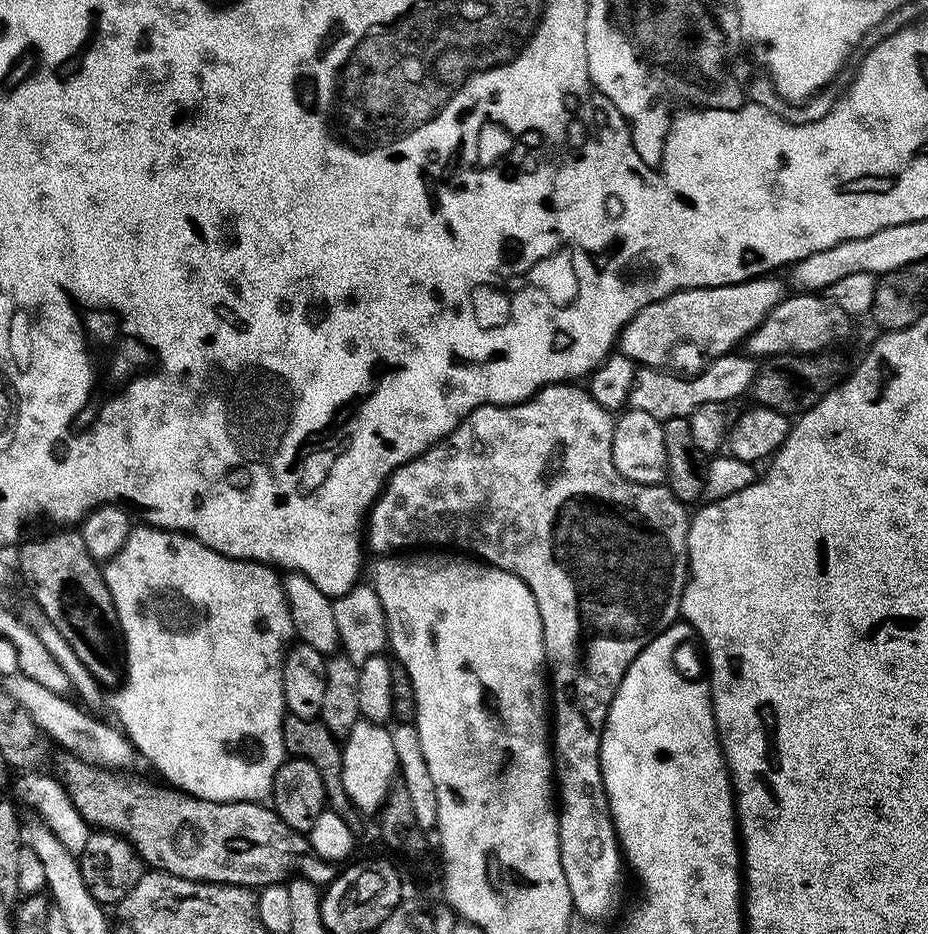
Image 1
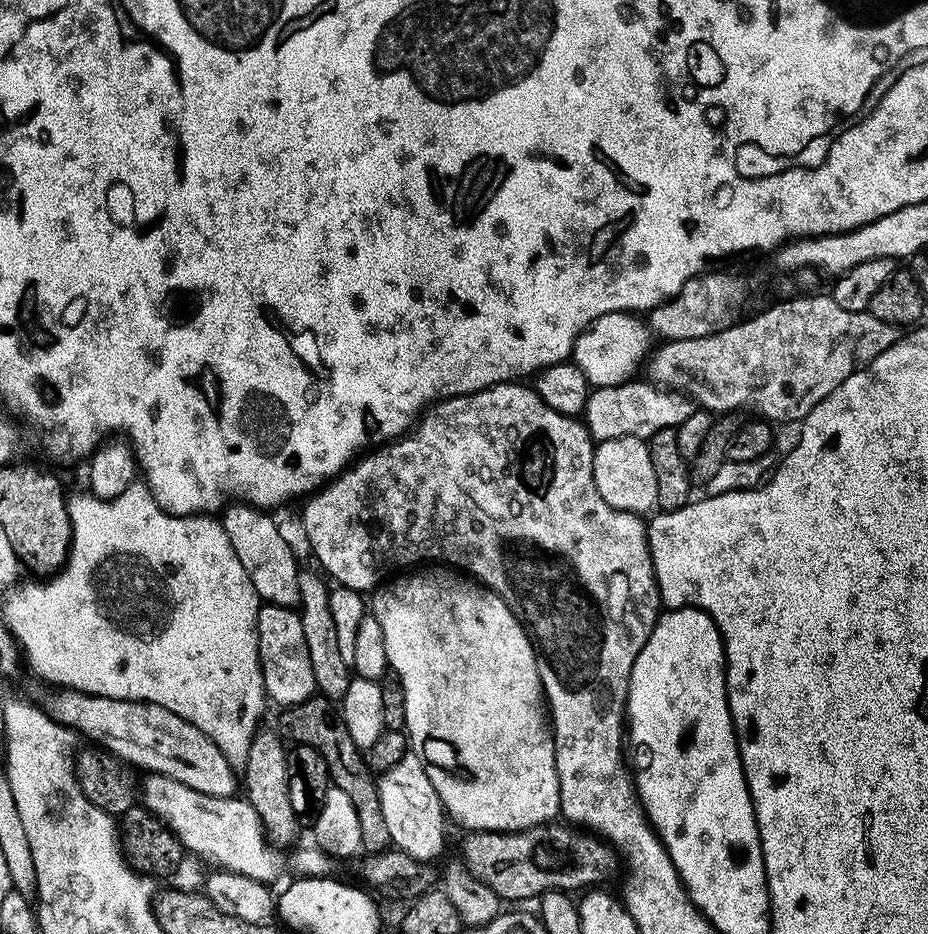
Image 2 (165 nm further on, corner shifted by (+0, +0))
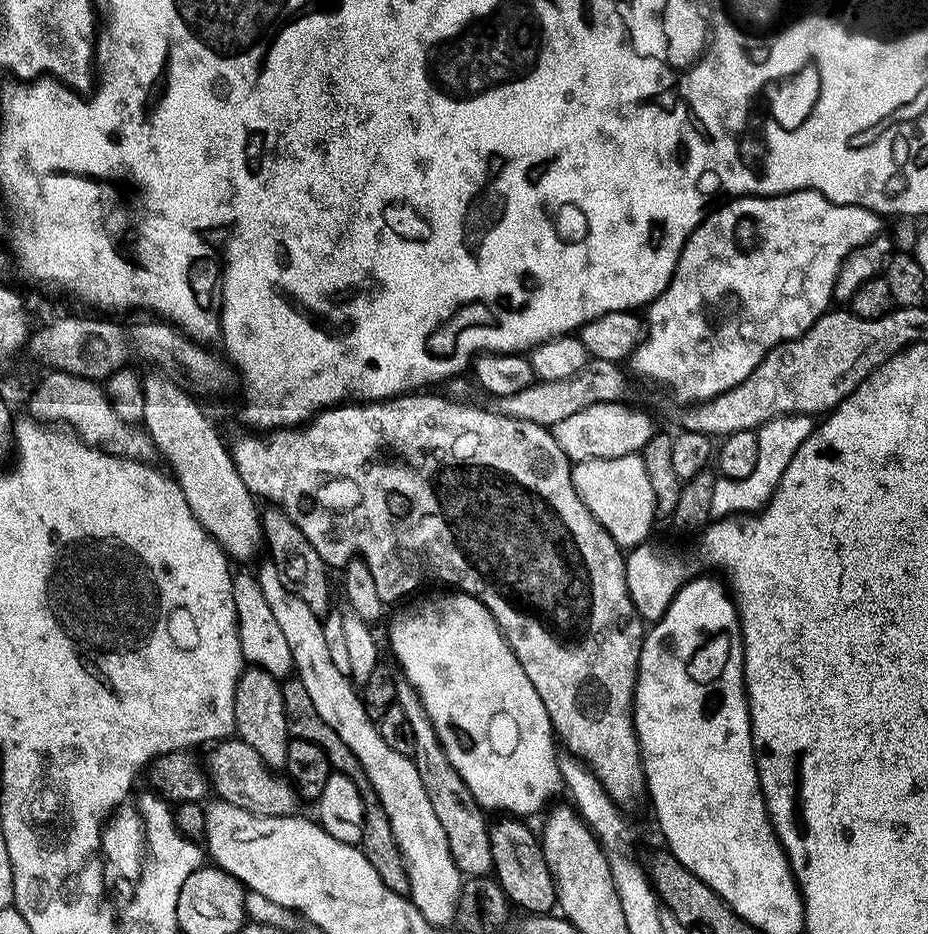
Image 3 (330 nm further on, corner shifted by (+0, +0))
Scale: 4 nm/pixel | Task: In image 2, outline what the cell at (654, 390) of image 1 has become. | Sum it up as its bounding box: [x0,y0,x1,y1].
[583,378,694,441]

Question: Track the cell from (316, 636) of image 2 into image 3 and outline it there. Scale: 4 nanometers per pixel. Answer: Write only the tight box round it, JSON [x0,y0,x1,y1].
[260,507,332,618]

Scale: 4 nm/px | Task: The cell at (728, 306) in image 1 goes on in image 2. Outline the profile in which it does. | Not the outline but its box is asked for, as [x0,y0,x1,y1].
[570,312,654,388]

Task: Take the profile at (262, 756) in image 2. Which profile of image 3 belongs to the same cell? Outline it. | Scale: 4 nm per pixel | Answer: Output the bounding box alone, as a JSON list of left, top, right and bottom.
[232,667,290,769]

